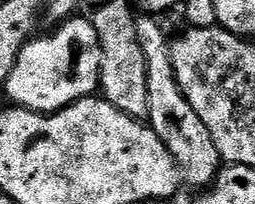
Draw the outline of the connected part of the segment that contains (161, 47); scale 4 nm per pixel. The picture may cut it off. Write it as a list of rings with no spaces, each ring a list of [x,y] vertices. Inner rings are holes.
[[[151,16],[136,17],[137,40],[141,40],[141,52],[145,52],[145,76],[149,76],[149,112],[146,121],[161,144],[169,148],[169,156],[177,164],[182,181],[195,188],[206,188],[215,181],[221,169],[221,159],[217,152],[217,144],[209,136],[209,128],[201,121],[201,116],[193,112],[189,100],[181,92],[177,84],[177,76],[173,76],[171,45],[169,37],[163,31],[162,21]]]

